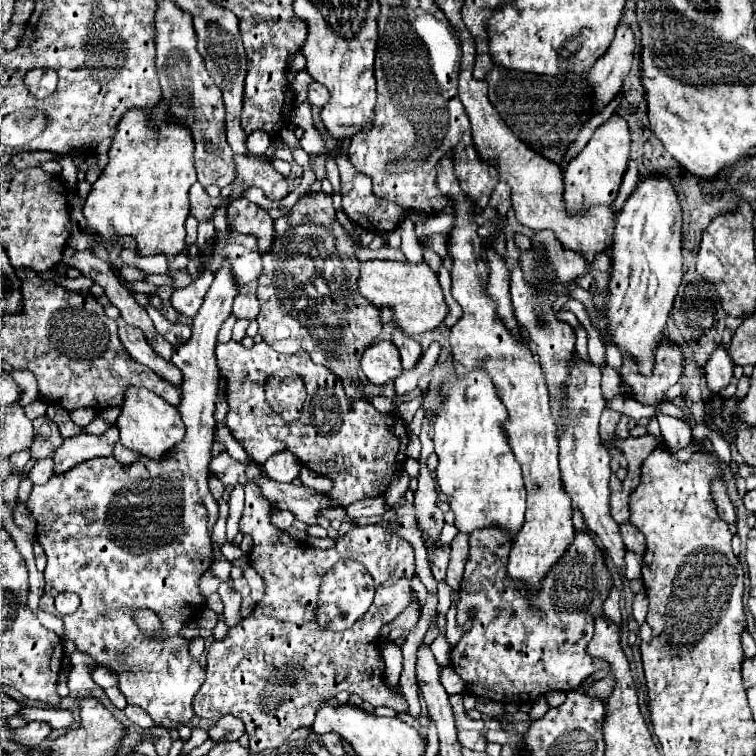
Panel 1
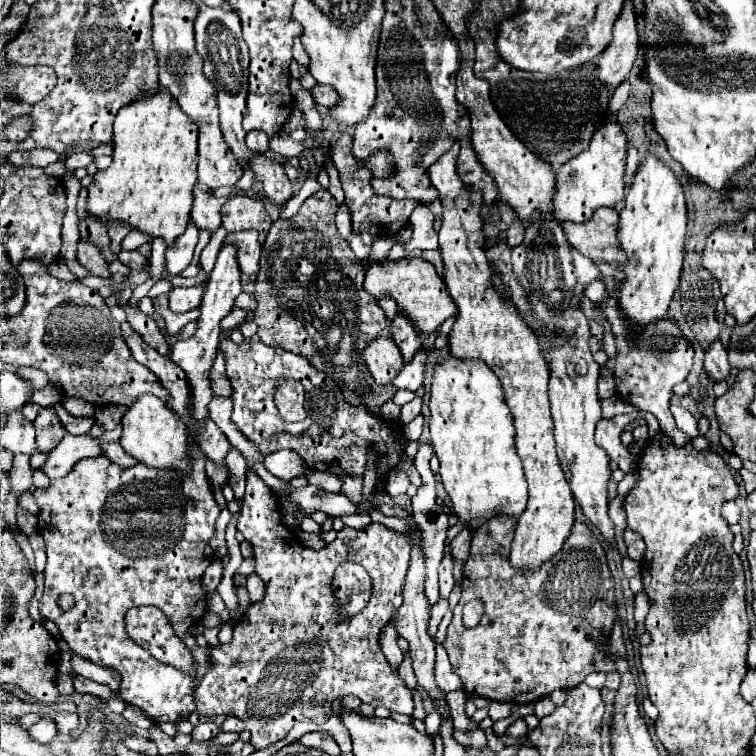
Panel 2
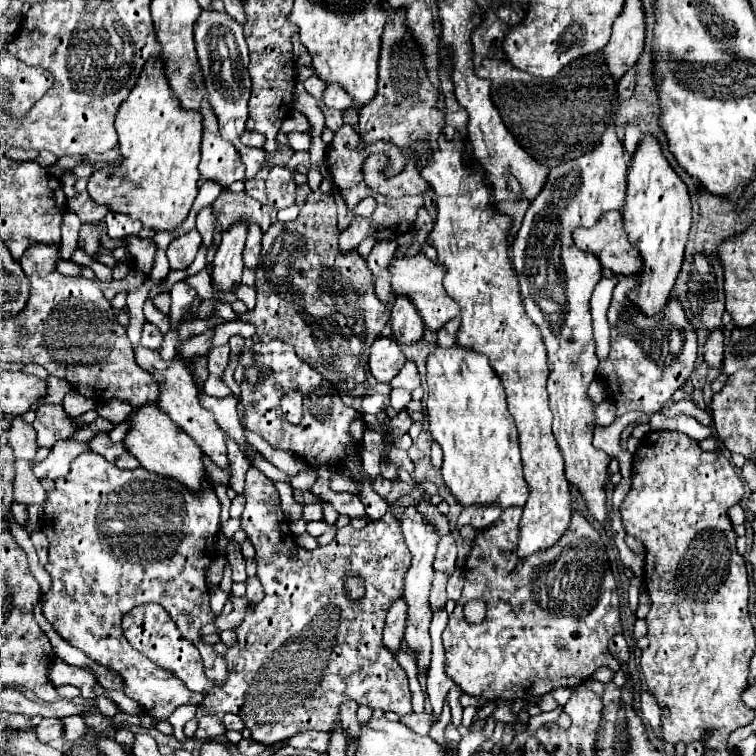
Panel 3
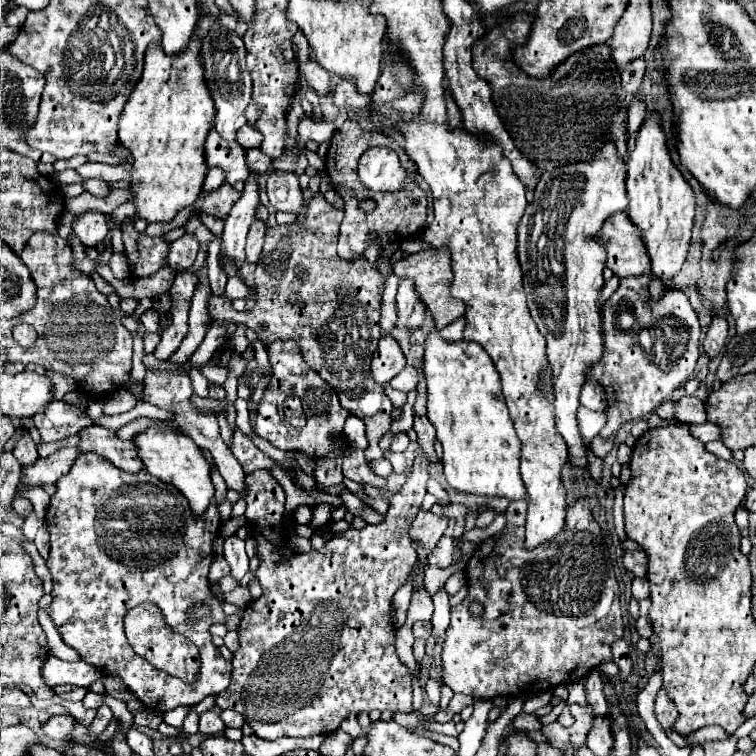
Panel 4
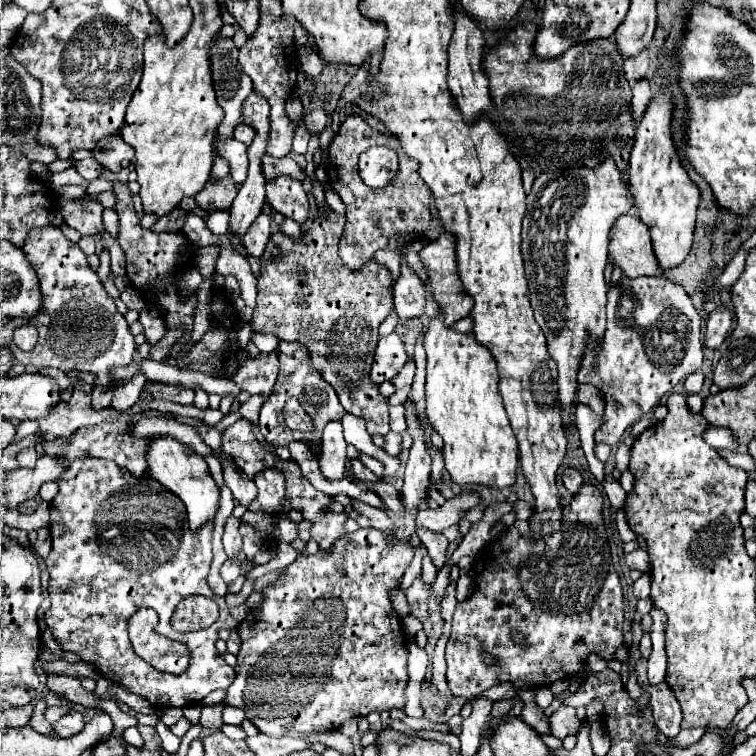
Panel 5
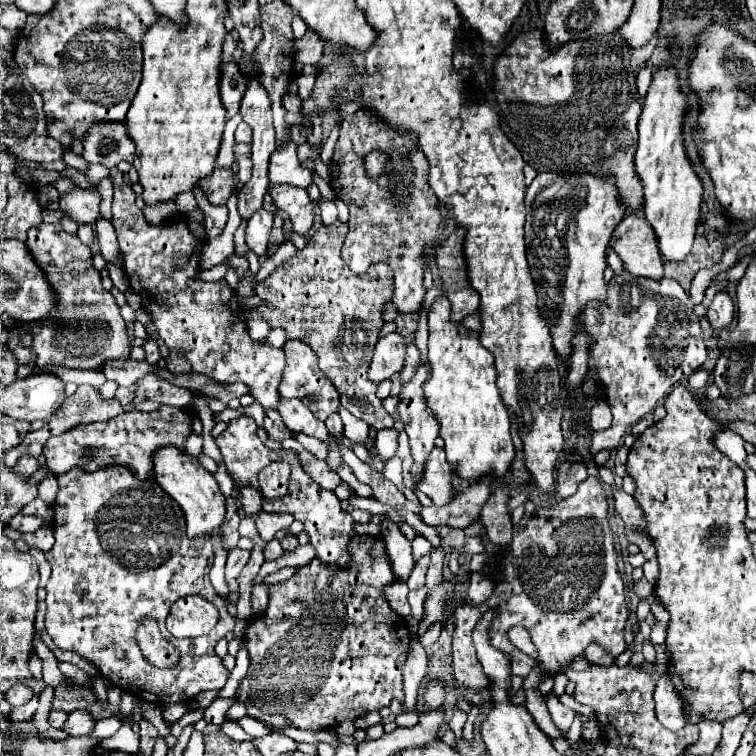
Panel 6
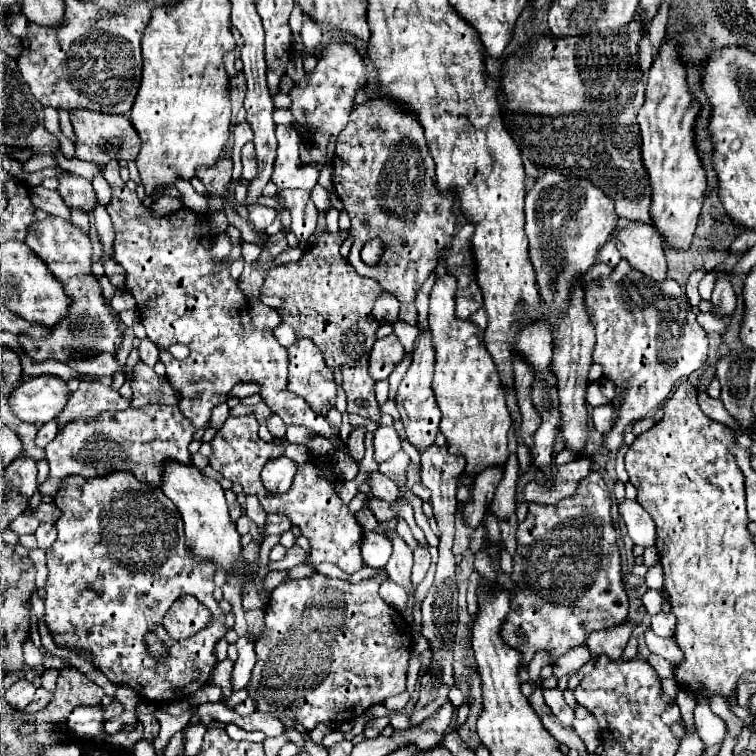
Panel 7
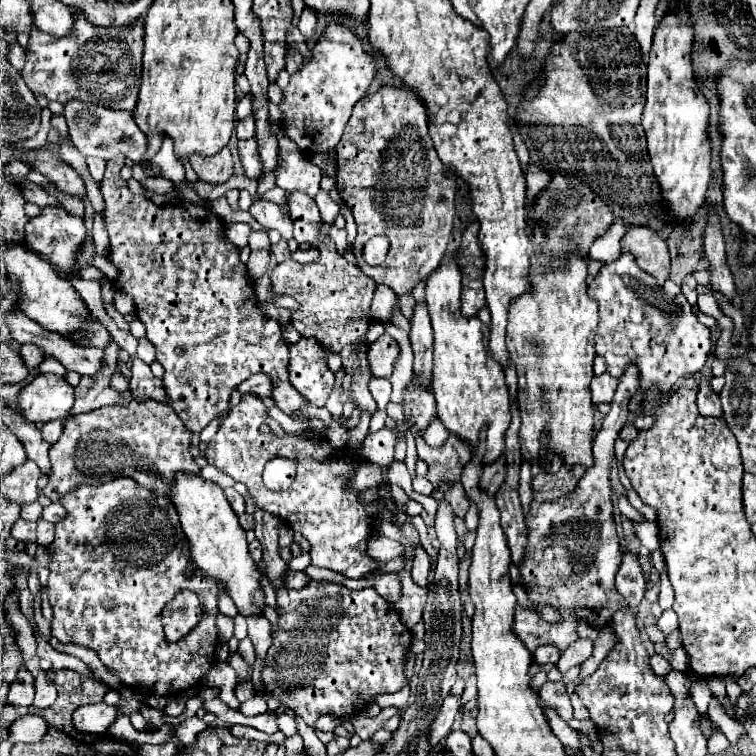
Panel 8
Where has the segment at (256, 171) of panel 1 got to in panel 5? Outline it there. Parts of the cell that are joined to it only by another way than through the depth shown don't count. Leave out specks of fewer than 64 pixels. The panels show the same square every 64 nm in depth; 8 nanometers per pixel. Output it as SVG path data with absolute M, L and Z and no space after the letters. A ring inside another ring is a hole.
M276 176L266 184L266 198L276 212L296 220L298 224L308 220L308 196L296 178Z

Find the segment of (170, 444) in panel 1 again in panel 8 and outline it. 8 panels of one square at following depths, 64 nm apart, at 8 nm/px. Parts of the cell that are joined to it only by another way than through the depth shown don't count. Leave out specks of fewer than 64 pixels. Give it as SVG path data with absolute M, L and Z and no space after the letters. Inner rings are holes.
M174 472L174 482L170 488L170 498L180 514L182 530L190 544L190 554L196 566L206 574L222 582L222 586L230 592L236 608L244 614L258 614L262 612L264 594L260 588L260 570L248 552L246 532L242 530L236 514L232 512L224 490L204 480L200 474L192 472Z

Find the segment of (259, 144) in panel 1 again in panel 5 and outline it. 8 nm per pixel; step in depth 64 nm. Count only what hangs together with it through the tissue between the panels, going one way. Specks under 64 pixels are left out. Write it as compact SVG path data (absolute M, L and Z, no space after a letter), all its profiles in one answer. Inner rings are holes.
M240 124L240 126L234 130L234 138L236 138L236 140L240 140L242 144L246 144L246 146L250 146L250 144L252 144L254 136L256 136L256 130L254 130L254 128L250 128L248 124Z

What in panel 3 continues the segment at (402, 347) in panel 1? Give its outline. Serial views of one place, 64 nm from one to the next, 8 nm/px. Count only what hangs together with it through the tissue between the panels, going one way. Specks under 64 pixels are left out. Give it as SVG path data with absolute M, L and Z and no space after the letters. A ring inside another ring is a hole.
M396 298L392 308L392 338L400 344L416 344L422 340L422 320L418 320L418 312L410 308L410 300Z

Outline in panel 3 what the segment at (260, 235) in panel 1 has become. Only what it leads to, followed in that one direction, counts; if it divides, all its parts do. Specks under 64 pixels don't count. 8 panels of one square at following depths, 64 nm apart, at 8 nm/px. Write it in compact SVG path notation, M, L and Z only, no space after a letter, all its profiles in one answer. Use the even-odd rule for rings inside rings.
M222 190L222 194L214 200L214 210L218 222L222 224L222 230L228 230L236 222L246 222L246 224L258 224L262 232L266 232L268 226L272 224L268 208L258 200L250 198L246 192L234 194Z

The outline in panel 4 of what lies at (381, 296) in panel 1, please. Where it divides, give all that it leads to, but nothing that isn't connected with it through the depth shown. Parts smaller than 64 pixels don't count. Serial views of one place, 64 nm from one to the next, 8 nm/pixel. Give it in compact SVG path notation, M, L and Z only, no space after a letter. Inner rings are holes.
M424 250L406 258L400 258L392 264L394 274L398 278L408 278L414 282L414 288L418 292L420 302L430 310L432 318L434 318L434 326L436 330L442 330L444 326L448 326L450 322L458 320L464 312L462 304L458 304L458 300L454 300L450 296L450 280L452 280L452 268L450 268L450 256L446 250Z

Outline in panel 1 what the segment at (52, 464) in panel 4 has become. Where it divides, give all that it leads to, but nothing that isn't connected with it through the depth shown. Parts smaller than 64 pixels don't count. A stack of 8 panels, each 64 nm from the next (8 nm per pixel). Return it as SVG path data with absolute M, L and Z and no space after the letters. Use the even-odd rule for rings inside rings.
M110 426L108 432L100 436L78 434L74 438L66 438L62 446L54 454L54 474L68 472L76 464L84 460L92 460L96 456L110 456L112 444L118 442L118 428Z

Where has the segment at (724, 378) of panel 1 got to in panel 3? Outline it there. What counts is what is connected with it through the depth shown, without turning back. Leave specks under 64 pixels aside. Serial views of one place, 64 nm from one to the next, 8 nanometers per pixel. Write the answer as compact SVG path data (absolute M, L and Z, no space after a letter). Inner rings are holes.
M714 330L708 336L706 346L704 346L704 360L710 368L716 368L716 370L720 370L722 362L724 362L724 344L722 344L722 340L724 340L722 330Z

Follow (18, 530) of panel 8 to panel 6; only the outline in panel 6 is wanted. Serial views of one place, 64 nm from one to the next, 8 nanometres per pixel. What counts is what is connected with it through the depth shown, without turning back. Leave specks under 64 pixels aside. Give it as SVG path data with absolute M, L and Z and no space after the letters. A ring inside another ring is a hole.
M22 512L12 516L12 520L10 520L10 526L20 532L36 532L42 524L46 524L46 520L42 516L26 516Z

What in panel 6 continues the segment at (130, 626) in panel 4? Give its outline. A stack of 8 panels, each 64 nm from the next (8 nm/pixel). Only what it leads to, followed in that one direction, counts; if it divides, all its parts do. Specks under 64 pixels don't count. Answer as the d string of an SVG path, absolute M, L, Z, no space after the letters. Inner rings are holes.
M146 616L136 628L136 644L142 656L156 668L174 668L180 660L180 652L160 634L152 616Z

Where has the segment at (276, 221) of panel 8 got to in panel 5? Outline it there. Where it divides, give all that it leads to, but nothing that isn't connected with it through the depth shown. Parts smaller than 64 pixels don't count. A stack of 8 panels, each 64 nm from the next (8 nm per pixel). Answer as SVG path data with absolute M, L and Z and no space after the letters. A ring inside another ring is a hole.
M260 214L258 220L254 220L254 224L250 226L248 234L244 236L244 244L246 244L246 252L252 258L260 258L266 244L270 238L270 216Z

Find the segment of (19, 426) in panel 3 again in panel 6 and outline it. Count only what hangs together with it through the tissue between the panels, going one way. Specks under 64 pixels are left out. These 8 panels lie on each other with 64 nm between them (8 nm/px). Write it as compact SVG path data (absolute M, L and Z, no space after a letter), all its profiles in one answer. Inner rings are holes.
M22 456L14 466L14 472L22 476L32 476L36 470L38 470L38 462L34 456Z

